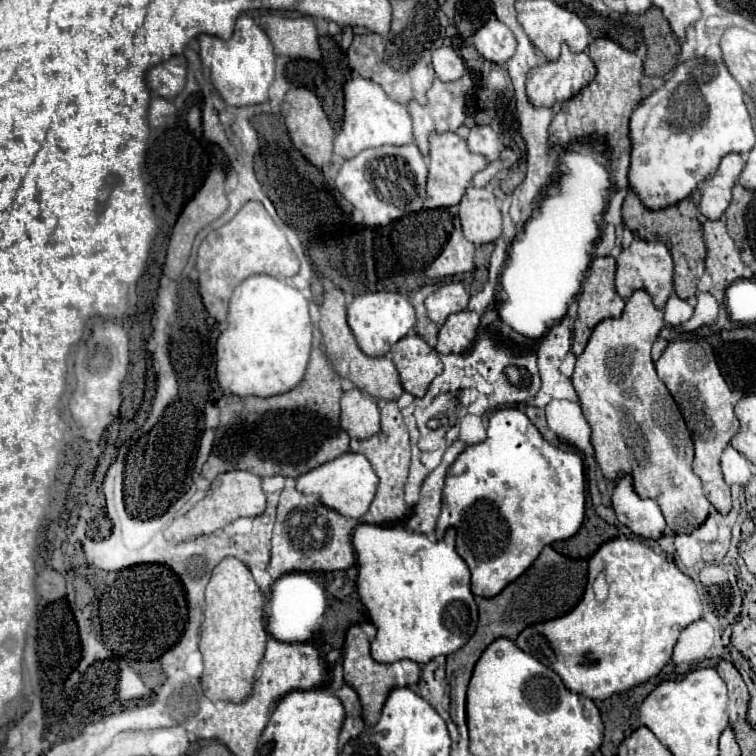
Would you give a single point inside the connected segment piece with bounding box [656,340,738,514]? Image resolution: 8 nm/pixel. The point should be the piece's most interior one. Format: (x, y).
(688, 368)

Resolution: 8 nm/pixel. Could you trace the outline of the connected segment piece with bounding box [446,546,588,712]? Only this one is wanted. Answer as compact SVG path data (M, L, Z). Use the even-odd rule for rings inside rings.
M546 546L540 556L534 560L534 564L512 584L508 584L498 596L494 598L476 598L480 608L480 620L474 636L456 650L446 664L446 680L450 684L450 698L452 706L460 712L466 702L466 686L472 676L472 668L480 654L486 650L488 644L492 644L496 638L508 638L516 640L516 636L532 624L548 622L552 618L560 618L574 610L574 606L582 600L584 588L588 580L588 562L586 560L574 560L558 554L552 550L552 546Z

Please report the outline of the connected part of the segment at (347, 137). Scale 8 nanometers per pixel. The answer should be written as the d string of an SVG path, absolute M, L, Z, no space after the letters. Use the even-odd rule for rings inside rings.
M354 76L344 86L344 124L334 142L334 152L340 158L352 158L364 148L384 146L384 144L410 144L412 136L412 120L406 106L390 100L380 84L366 80L362 76Z

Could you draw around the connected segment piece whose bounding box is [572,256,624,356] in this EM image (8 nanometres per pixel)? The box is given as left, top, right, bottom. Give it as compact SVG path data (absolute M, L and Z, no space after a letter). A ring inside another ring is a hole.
M612 256L596 258L588 270L588 276L582 286L582 294L578 298L578 318L574 322L574 340L572 340L572 354L578 356L584 352L586 342L594 330L594 326L606 318L618 318L624 310L624 300L618 296L614 288L614 274L616 274L616 260Z

